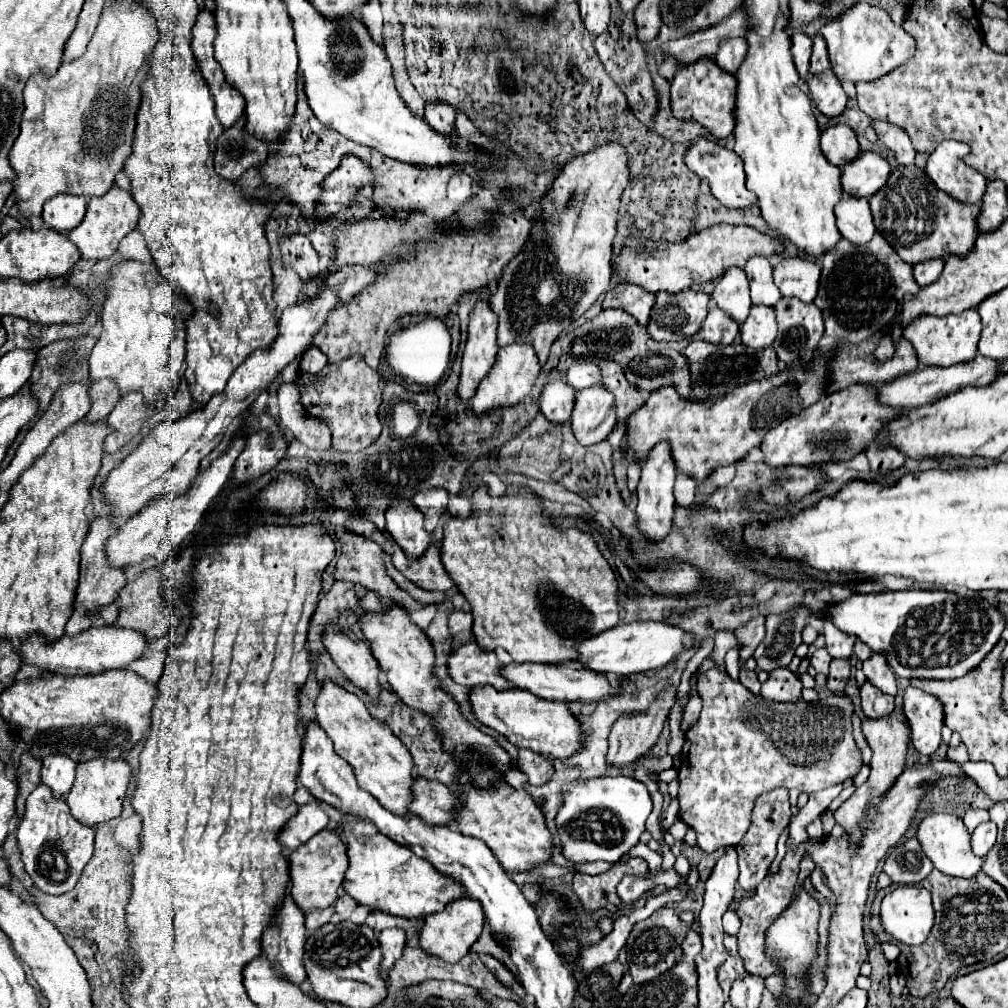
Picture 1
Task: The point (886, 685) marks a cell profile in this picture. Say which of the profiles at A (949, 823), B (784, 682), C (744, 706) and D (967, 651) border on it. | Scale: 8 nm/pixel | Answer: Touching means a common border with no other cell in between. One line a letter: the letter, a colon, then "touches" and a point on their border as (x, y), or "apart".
A: apart
B: apart
C: apart
D: touches (886, 660)

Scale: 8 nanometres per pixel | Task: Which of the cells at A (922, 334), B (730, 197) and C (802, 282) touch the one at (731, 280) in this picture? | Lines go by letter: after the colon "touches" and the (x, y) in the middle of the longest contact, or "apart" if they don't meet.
A: apart
B: apart
C: apart

